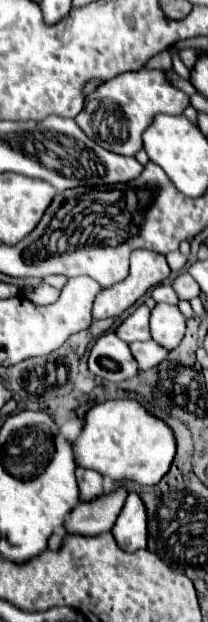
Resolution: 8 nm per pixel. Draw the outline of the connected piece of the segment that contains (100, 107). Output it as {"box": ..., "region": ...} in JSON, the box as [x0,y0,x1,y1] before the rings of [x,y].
{"box":[75,67,189,157],"region":[[[141,67],[139,71],[117,75],[99,87],[93,95],[89,95],[85,99],[83,111],[75,117],[75,121],[87,133],[87,137],[91,137],[103,149],[133,157],[143,147],[141,135],[155,115],[179,115],[187,105],[189,97],[183,91],[171,87],[163,71]]]}

